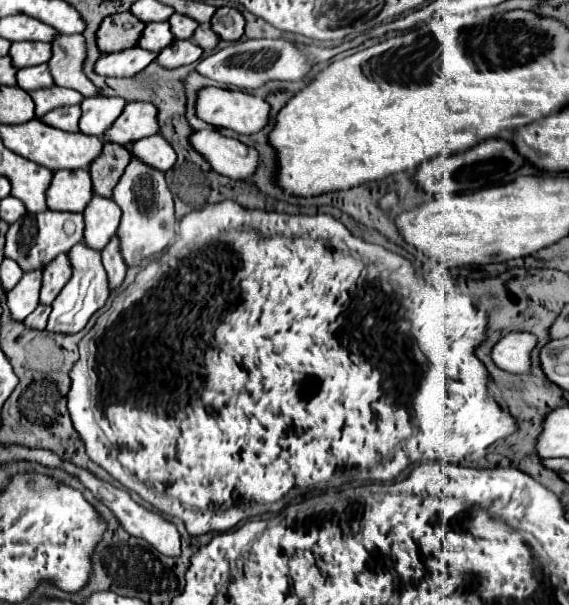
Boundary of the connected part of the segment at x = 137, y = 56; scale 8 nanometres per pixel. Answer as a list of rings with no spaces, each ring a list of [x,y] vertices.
[[[141,47],[125,49],[119,53],[103,53],[95,65],[95,71],[105,77],[131,77],[143,71],[143,67],[147,67],[153,59],[155,53]]]

